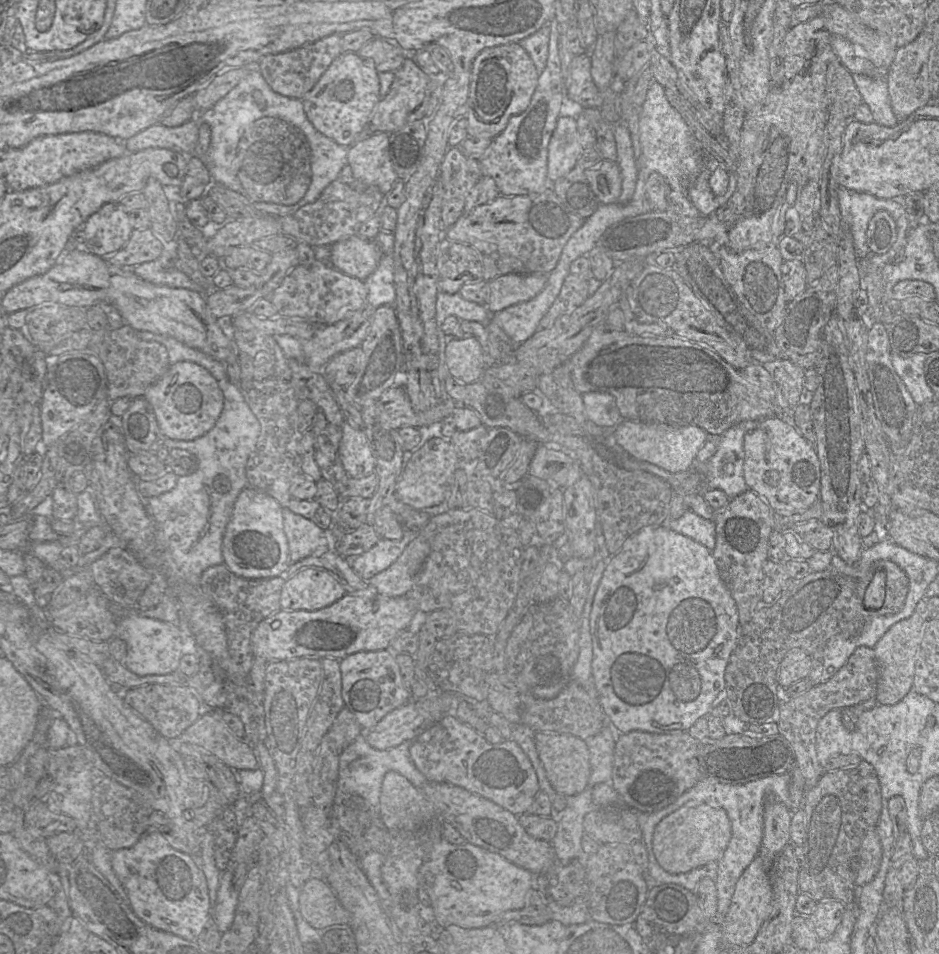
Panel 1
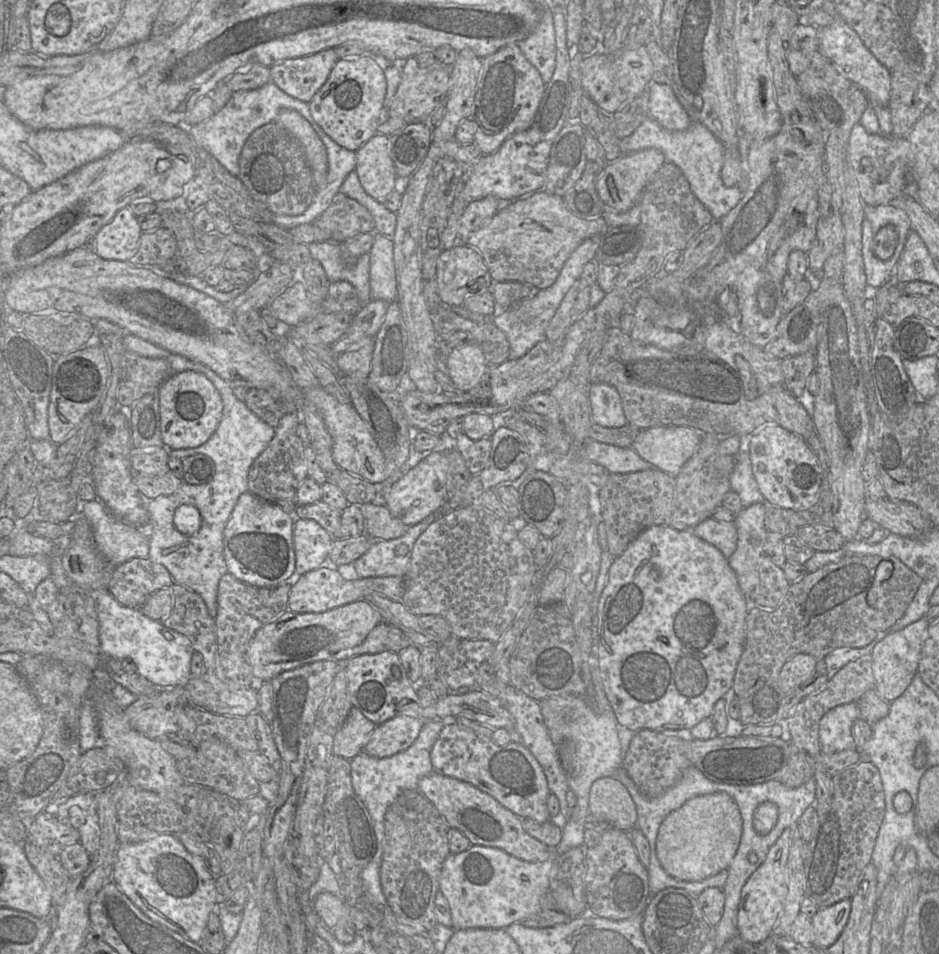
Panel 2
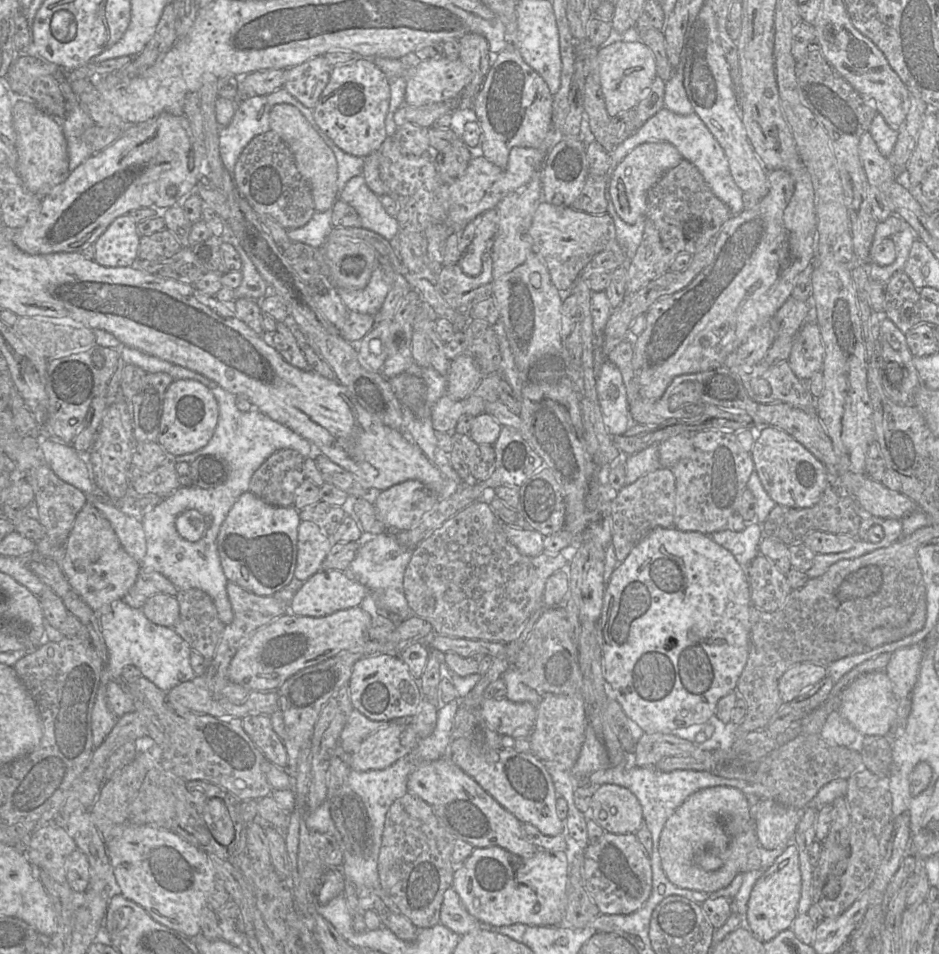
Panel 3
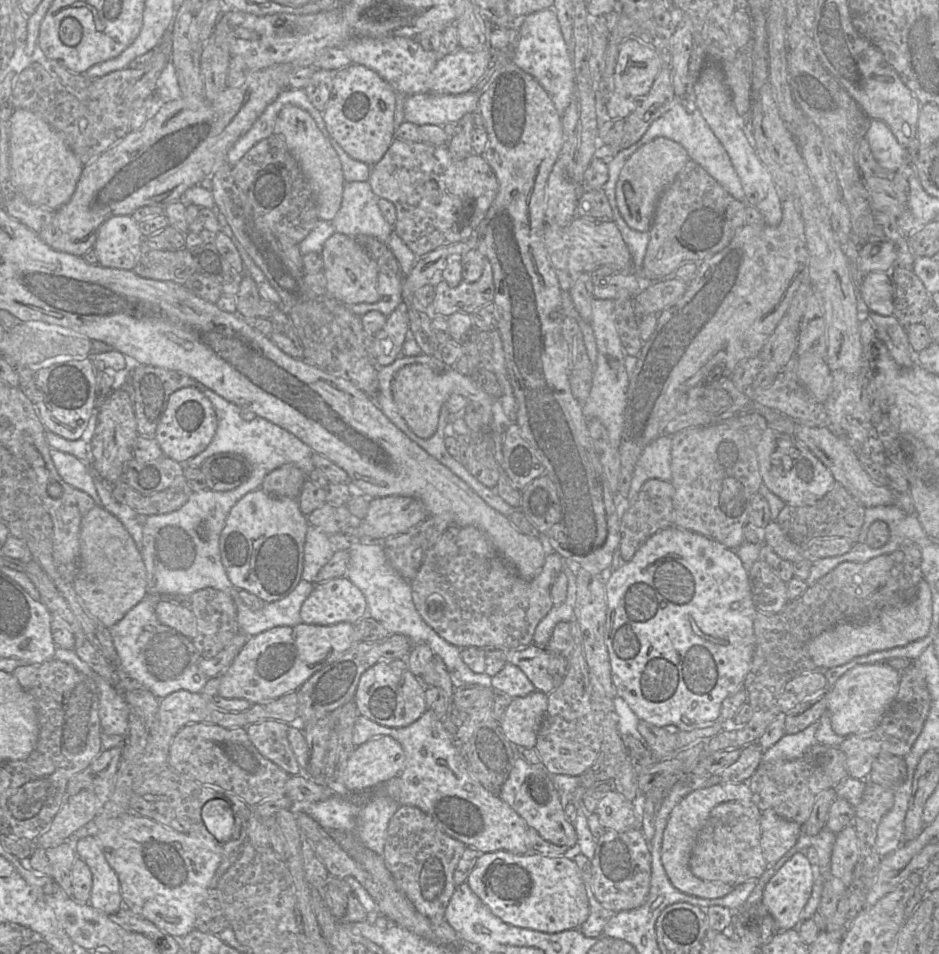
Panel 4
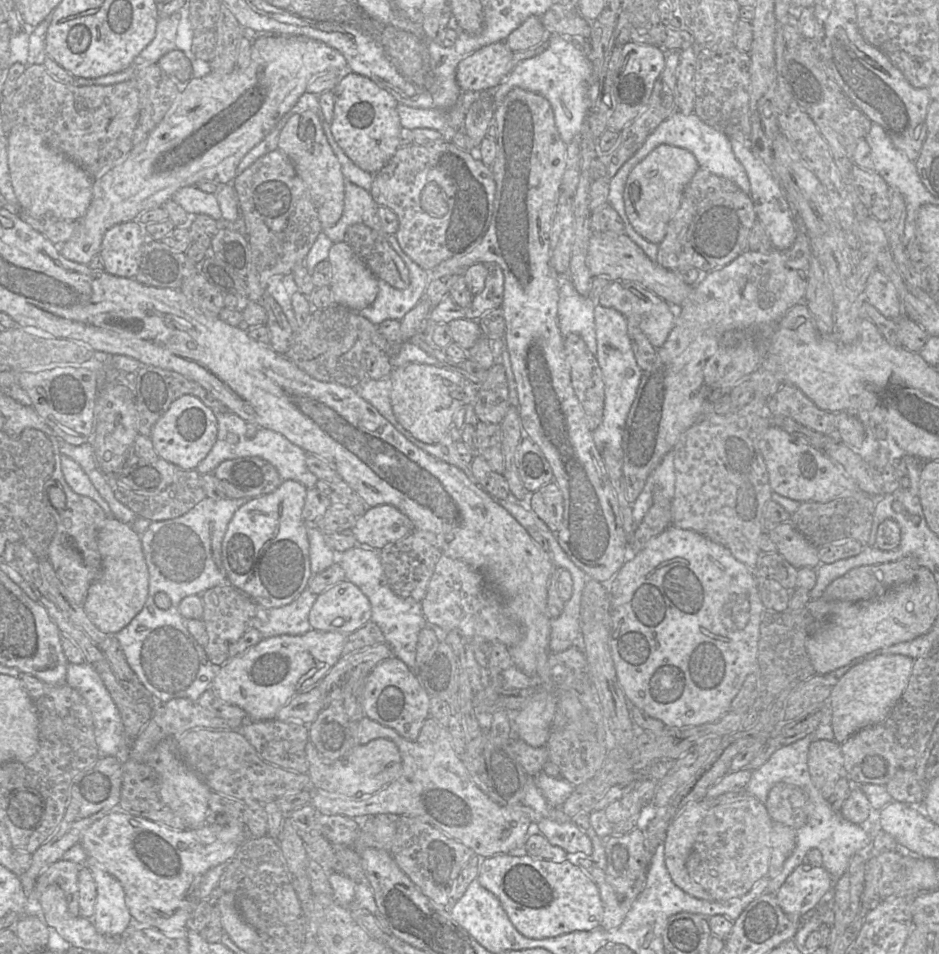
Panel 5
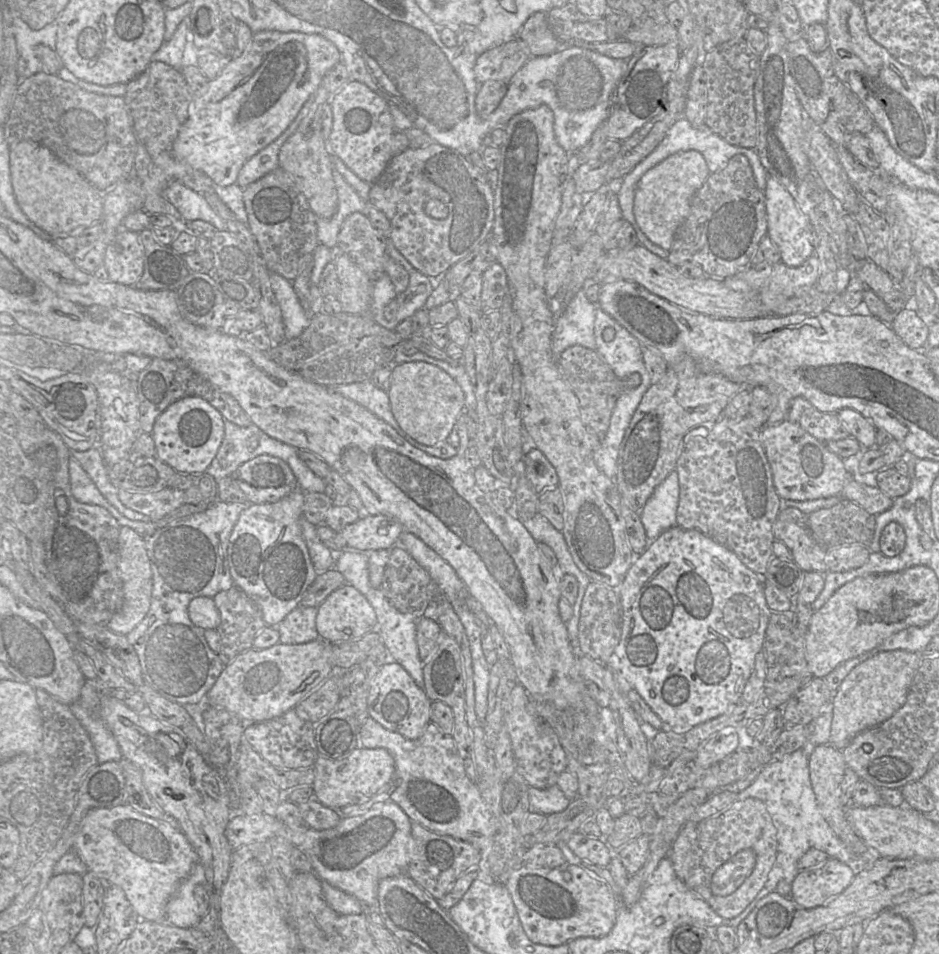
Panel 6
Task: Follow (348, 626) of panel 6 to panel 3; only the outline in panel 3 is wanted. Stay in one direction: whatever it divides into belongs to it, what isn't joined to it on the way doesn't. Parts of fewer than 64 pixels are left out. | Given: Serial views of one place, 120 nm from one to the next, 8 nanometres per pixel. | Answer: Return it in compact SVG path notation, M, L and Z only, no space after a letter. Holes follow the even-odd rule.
M320 570L303 583L291 603L290 612L296 616L323 617L340 610L370 604L369 589L356 580L349 579L338 570Z

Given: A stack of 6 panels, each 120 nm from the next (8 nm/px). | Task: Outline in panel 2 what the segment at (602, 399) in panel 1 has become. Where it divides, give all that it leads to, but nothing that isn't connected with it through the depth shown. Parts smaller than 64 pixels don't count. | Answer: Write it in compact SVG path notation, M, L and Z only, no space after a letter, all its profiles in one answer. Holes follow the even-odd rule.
M607 383L590 385L589 400L592 421L607 428L628 425L617 389Z

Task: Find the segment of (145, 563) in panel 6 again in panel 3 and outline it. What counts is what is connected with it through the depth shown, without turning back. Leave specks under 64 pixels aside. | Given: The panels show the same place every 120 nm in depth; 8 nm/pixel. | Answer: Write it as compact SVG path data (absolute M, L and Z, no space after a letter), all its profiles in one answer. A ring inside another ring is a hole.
M86 503L76 516L60 567L87 605L99 614L101 609L122 600L134 585L141 565L123 549L110 522L92 503Z

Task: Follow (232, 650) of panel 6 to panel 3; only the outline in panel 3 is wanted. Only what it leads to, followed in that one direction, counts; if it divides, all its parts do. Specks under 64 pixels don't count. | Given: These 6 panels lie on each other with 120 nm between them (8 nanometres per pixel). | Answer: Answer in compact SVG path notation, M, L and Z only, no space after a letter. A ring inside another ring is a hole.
M180 590L176 599L179 618L172 629L209 665L215 656L225 624L219 619L211 597L202 590Z

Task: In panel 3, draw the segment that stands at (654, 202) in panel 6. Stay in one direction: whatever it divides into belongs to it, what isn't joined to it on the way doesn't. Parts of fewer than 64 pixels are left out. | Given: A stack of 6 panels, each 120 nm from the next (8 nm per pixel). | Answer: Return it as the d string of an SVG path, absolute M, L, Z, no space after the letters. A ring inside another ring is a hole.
M649 142L634 148L619 164L617 164L608 175L609 193L618 216L627 224L635 224L641 216L645 216L647 209L647 198L651 188L670 169L679 165L683 160L679 151L668 142Z

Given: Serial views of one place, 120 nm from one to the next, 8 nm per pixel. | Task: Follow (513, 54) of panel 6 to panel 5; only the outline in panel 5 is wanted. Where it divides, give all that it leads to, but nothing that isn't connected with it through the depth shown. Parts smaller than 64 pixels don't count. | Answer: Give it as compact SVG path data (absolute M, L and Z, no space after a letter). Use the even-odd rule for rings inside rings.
M504 41L475 51L458 64L456 80L460 89L463 92L494 90L514 68L513 54Z

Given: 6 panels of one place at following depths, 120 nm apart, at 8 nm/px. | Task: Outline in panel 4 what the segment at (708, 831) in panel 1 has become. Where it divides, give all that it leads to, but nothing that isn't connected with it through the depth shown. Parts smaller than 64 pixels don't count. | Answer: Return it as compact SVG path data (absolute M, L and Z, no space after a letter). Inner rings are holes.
M724 783L698 789L684 797L672 810L664 830L661 860L672 885L680 892L705 899L722 898L734 888L720 881L707 881L693 875L689 859L694 842L714 807L724 802L737 802L744 807L755 806L748 783Z

